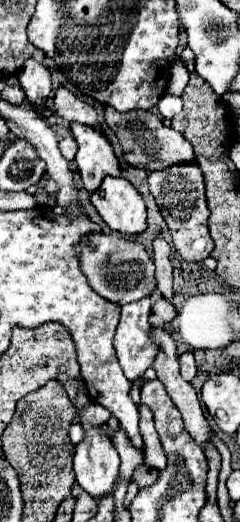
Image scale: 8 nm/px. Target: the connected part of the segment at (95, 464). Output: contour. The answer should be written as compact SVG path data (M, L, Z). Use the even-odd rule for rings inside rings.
M97 403L87 405L85 411L79 413L79 423L85 429L85 439L75 447L75 475L77 483L83 491L87 491L95 501L101 501L103 497L111 495L115 481L117 481L117 469L119 469L119 455L111 443L111 439L99 431L99 425L105 423L111 417L111 413Z

